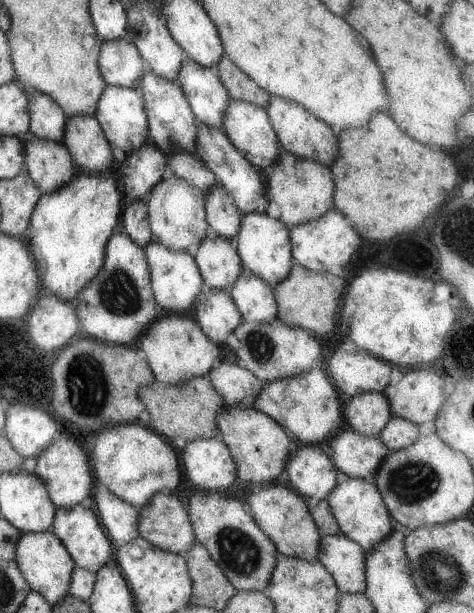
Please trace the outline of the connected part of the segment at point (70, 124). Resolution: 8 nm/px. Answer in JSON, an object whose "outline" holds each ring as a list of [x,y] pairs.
{"outline":[[[65,116],[62,142],[70,152],[77,172],[104,174],[111,171],[112,148],[96,116]]]}

